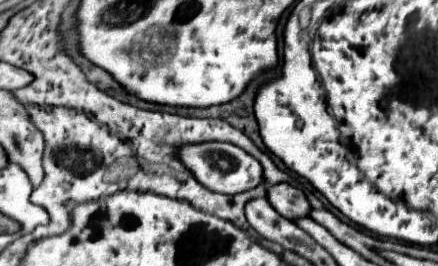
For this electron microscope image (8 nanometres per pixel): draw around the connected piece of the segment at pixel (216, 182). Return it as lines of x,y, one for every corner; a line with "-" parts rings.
204,142
204,144
196,144
196,146
184,146
180,150
180,158
188,166
188,170
192,170
196,180
200,184
204,184
206,188
210,188
212,192
240,194
240,192
248,192
248,190
256,188
264,180
260,162
234,144

